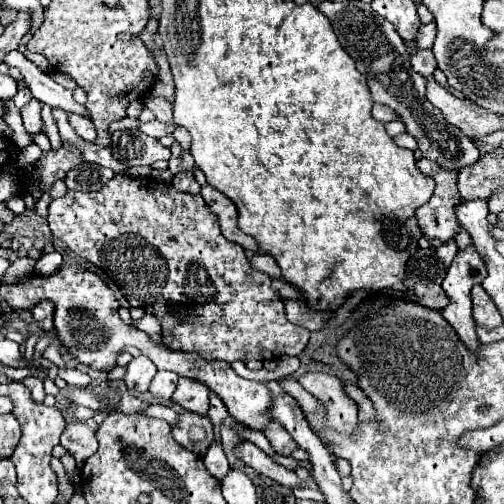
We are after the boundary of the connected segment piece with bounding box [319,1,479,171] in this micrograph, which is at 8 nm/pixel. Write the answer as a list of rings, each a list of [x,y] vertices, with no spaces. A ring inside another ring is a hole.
[[[323,1],[319,5],[319,11],[329,17],[337,39],[357,63],[359,73],[367,77],[373,101],[383,103],[399,113],[401,121],[407,127],[407,133],[417,139],[423,157],[437,161],[443,169],[457,171],[479,161],[479,149],[475,147],[475,143],[459,129],[455,129],[455,125],[447,123],[441,111],[425,99],[425,79],[409,65],[409,49],[389,21],[379,17],[371,9],[371,5],[363,1]]]

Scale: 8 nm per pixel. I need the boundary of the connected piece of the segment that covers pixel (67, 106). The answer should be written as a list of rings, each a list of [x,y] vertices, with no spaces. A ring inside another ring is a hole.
[[[11,51],[7,53],[5,57],[5,63],[11,65],[11,67],[17,67],[23,75],[23,79],[27,81],[31,93],[35,99],[39,99],[41,103],[47,103],[51,107],[57,107],[57,109],[63,109],[67,113],[77,113],[77,115],[83,115],[83,117],[91,117],[85,109],[85,105],[79,105],[75,99],[73,99],[73,93],[65,87],[61,87],[59,83],[55,83],[47,73],[43,73],[41,69],[37,69],[21,51]]]

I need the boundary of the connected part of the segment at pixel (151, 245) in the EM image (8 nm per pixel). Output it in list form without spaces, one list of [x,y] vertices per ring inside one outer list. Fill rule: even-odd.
[[[117,173],[107,185],[103,185],[99,191],[93,191],[93,193],[85,193],[85,191],[67,191],[65,197],[61,199],[55,199],[51,201],[49,205],[49,229],[53,233],[53,237],[61,239],[75,255],[79,255],[81,259],[87,259],[91,265],[99,267],[123,293],[123,297],[129,301],[131,307],[135,305],[141,305],[147,313],[155,315],[159,321],[161,321],[161,329],[163,329],[163,343],[169,347],[169,349],[179,349],[179,351],[193,351],[193,353],[201,353],[201,357],[205,361],[227,361],[227,363],[233,363],[233,361],[267,361],[267,359],[277,359],[277,357],[283,357],[283,355],[299,355],[305,345],[309,343],[309,331],[299,327],[299,325],[293,325],[287,321],[285,317],[285,307],[283,307],[283,301],[281,301],[281,295],[279,291],[275,291],[271,287],[271,277],[267,273],[261,273],[257,269],[251,267],[249,259],[245,257],[245,251],[227,241],[223,235],[221,235],[221,229],[219,229],[219,219],[211,213],[211,209],[207,209],[207,203],[203,201],[201,195],[189,195],[189,193],[181,193],[181,191],[175,191],[175,187],[171,183],[163,183],[163,181],[157,181],[153,177],[143,177],[143,179],[131,179],[127,175],[121,175]]]

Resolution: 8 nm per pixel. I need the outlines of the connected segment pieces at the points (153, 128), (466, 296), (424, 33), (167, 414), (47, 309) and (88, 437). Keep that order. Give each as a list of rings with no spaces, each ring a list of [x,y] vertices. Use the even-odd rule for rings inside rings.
[[[151,121],[151,123],[139,123],[139,131],[143,131],[145,135],[151,135],[155,139],[161,139],[163,135],[171,135],[175,129],[175,125],[167,125],[161,121]]]
[[[475,249],[459,251],[453,259],[443,289],[449,297],[449,305],[441,309],[441,315],[451,323],[461,341],[469,349],[477,349],[479,341],[475,335],[475,319],[471,315],[471,287],[487,277],[485,263]]]
[[[435,23],[421,25],[421,27],[419,27],[419,33],[415,35],[415,49],[429,49],[429,47],[433,47],[435,33],[437,33]]]
[[[151,404],[146,411],[143,411],[141,414],[163,419],[169,423],[171,427],[175,426],[178,418],[178,414],[173,409],[160,404]]]
[[[41,301],[39,305],[33,307],[33,319],[39,325],[39,329],[43,331],[53,329],[53,311],[55,311],[55,305],[51,305],[49,301]]]
[[[69,421],[63,435],[61,445],[75,457],[77,465],[81,465],[87,457],[91,457],[97,451],[97,437],[95,431],[81,421]]]

